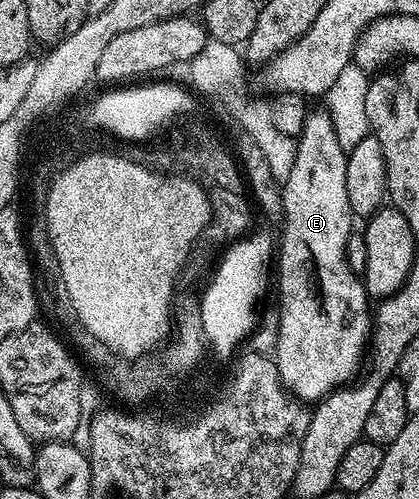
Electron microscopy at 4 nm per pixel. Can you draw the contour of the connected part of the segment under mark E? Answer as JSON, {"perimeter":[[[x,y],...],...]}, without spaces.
{"perimeter":[[[318,107],[315,113],[314,110],[307,112],[302,133],[296,138],[294,162],[290,168],[289,175],[287,175],[284,184],[281,186],[284,220],[280,225],[282,227],[282,241],[280,237],[280,248],[276,253],[276,267],[278,263],[278,302],[276,302],[278,311],[278,346],[274,348],[272,356],[275,365],[278,367],[278,374],[282,384],[303,403],[317,403],[322,398],[327,397],[333,389],[340,389],[344,385],[351,384],[363,372],[364,358],[367,356],[368,346],[372,340],[372,305],[369,305],[371,302],[368,300],[365,284],[360,280],[359,274],[353,273],[346,262],[346,244],[352,232],[352,226],[350,226],[352,214],[348,207],[348,191],[344,184],[346,155],[347,150],[342,148],[330,114],[326,112],[325,108]]]}

